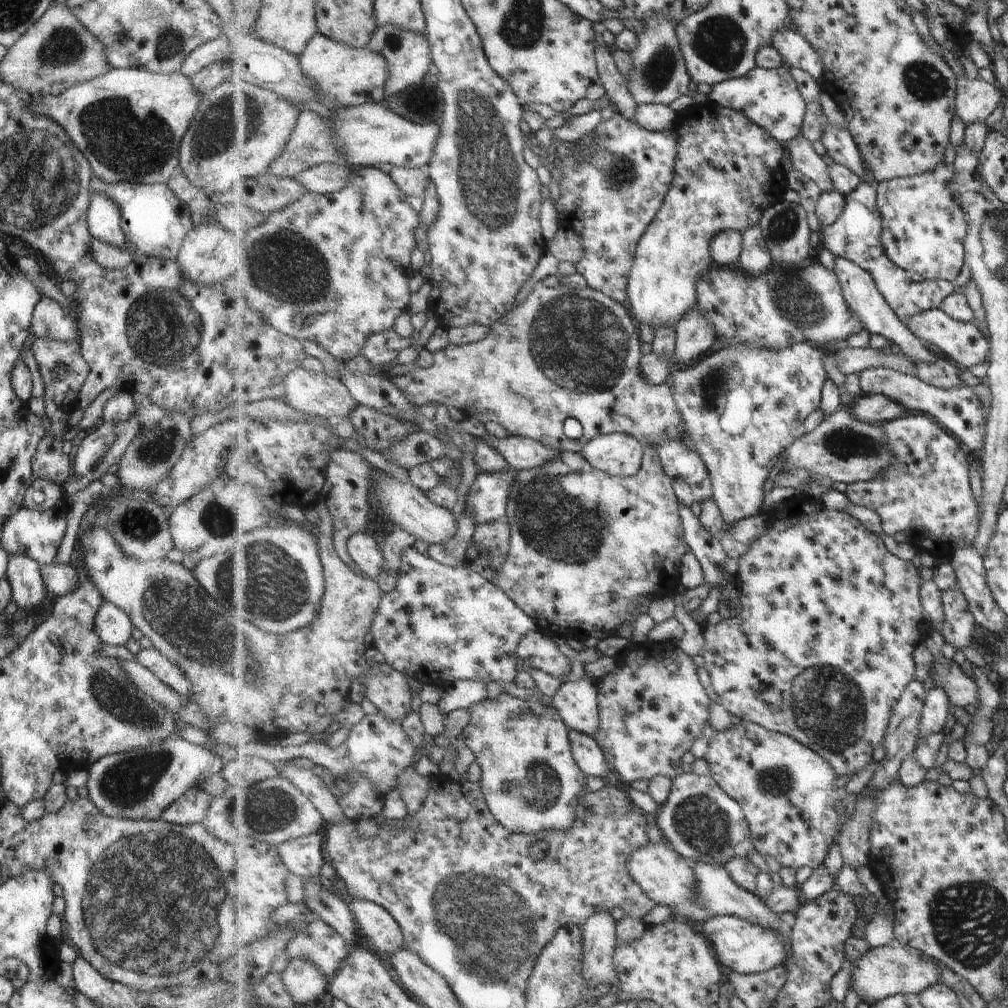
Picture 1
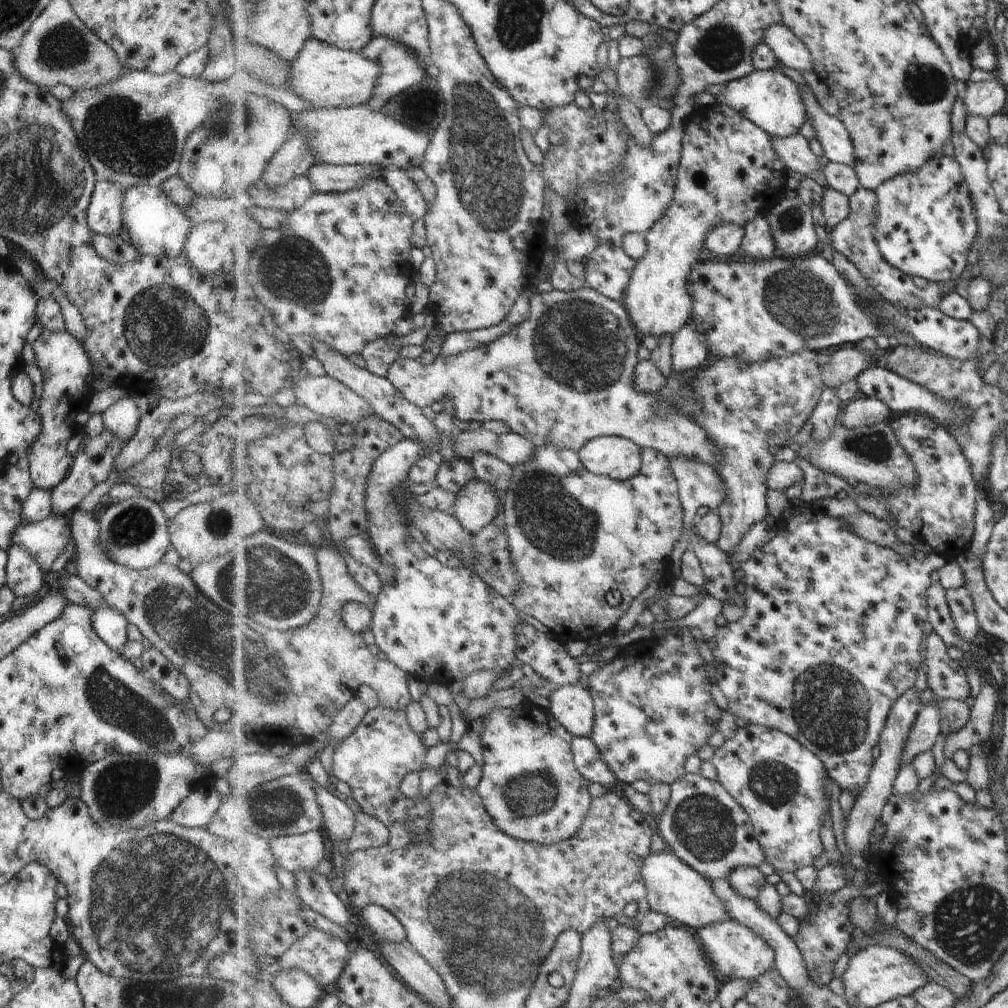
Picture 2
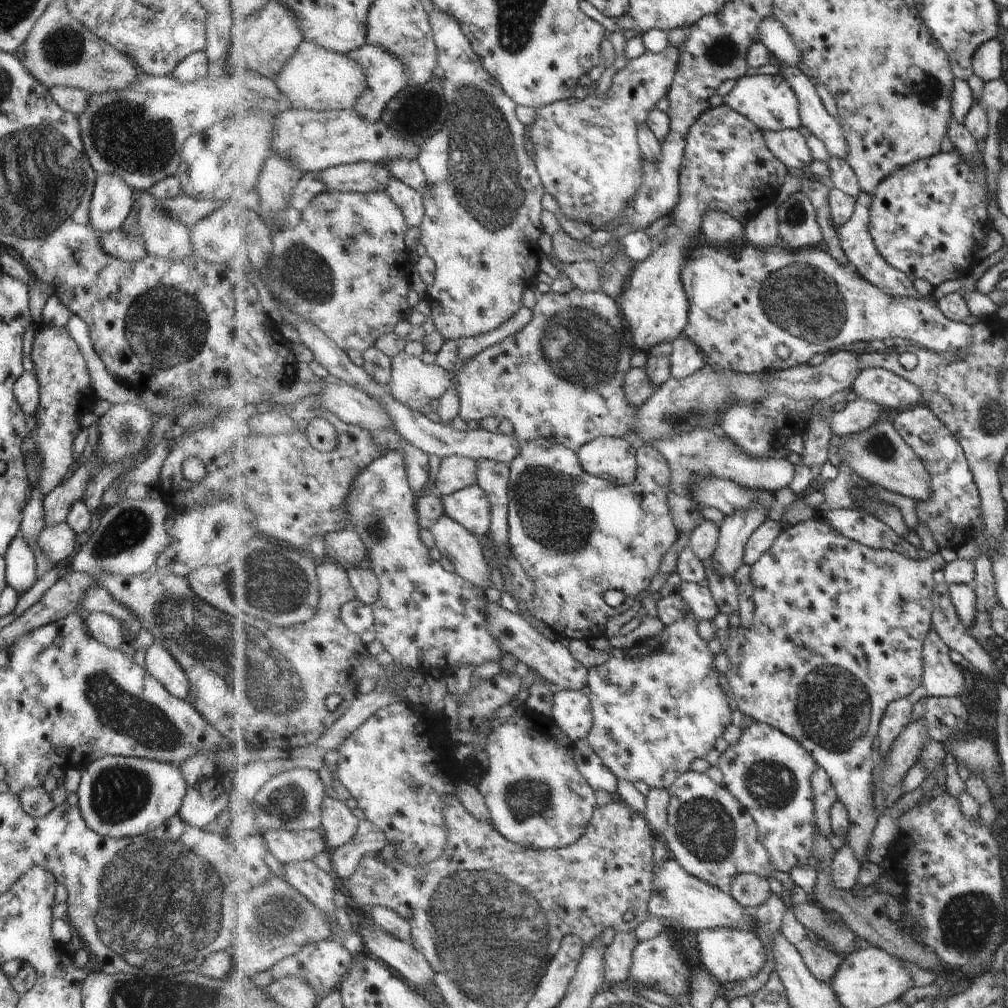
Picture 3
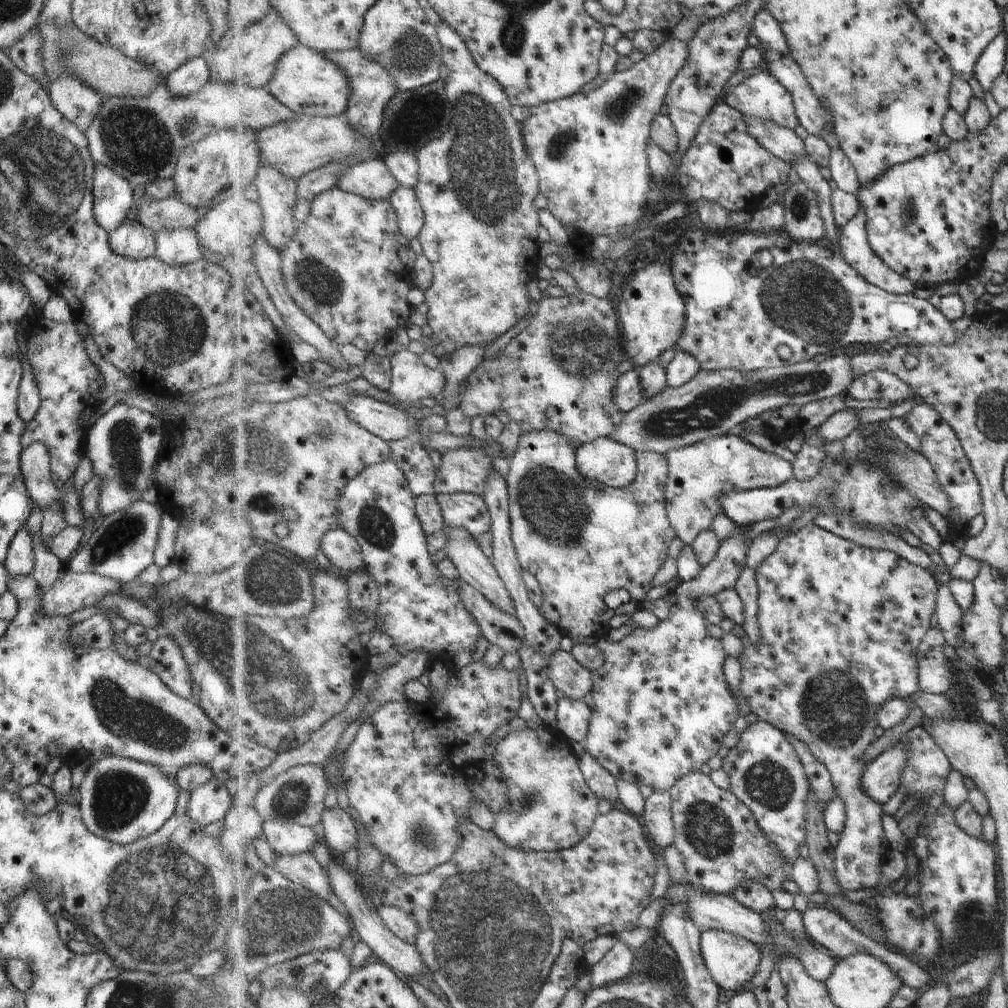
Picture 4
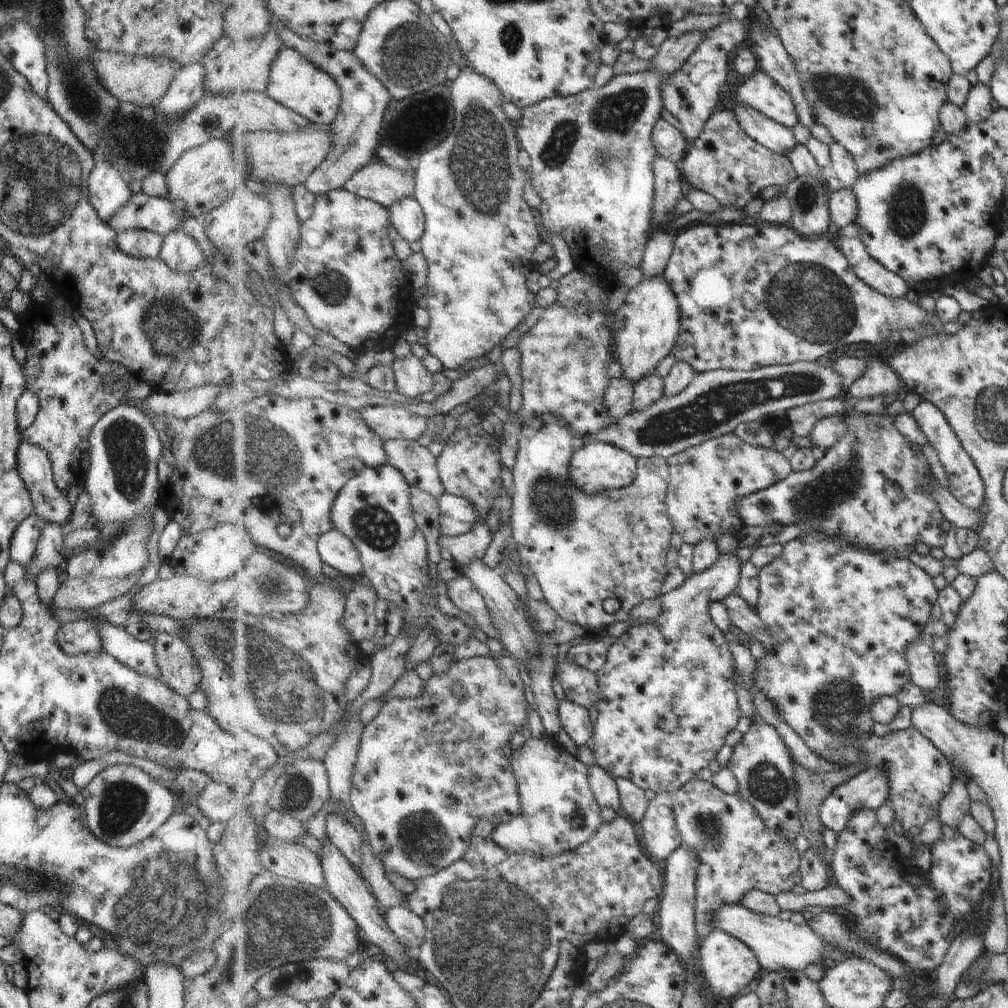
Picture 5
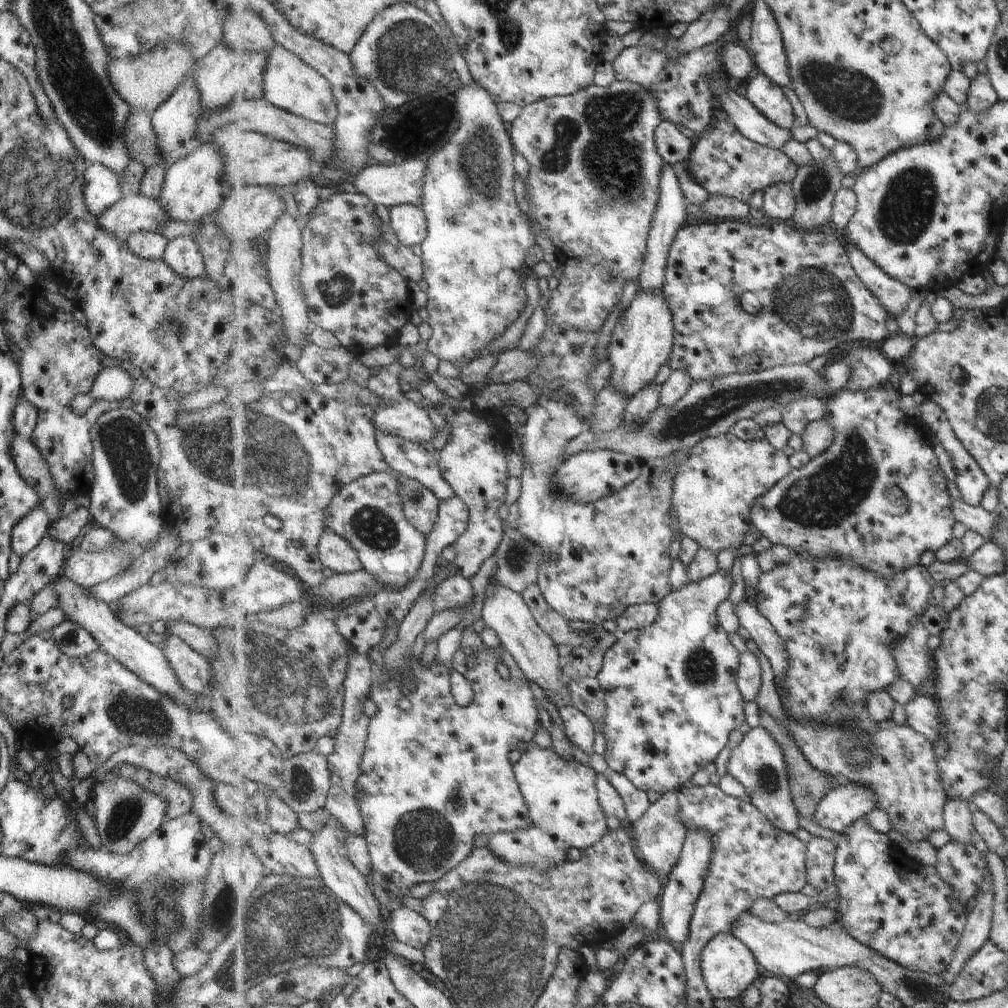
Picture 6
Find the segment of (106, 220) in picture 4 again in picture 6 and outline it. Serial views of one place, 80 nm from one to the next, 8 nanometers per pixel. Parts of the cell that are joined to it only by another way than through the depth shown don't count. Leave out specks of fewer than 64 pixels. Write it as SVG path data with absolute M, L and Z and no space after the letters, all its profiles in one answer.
M88 164L83 178L82 199L86 209L95 217L127 193L118 176L100 164Z

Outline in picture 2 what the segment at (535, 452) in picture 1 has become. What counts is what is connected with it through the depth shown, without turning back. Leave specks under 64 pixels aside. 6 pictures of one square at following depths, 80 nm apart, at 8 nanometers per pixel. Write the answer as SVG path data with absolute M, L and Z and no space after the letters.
M483 427L474 431L453 431L452 448L456 456L472 461L482 453L492 454L512 467L527 462L537 448L517 433L498 435Z

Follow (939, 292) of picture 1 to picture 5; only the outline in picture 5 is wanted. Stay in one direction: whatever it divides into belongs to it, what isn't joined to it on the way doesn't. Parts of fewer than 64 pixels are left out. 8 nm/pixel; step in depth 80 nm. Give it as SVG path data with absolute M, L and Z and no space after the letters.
M853 223L840 229L839 237L840 249L863 282L869 283L869 286L889 298L905 299L909 292L909 283L869 254L859 225Z

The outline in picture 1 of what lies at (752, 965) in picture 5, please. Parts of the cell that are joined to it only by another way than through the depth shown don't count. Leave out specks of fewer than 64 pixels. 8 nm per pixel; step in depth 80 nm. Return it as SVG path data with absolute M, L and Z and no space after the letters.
M717 915L706 923L696 923L695 927L713 943L718 961L729 971L742 975L762 973L781 965L788 957L786 943L780 942L780 935L737 917Z

